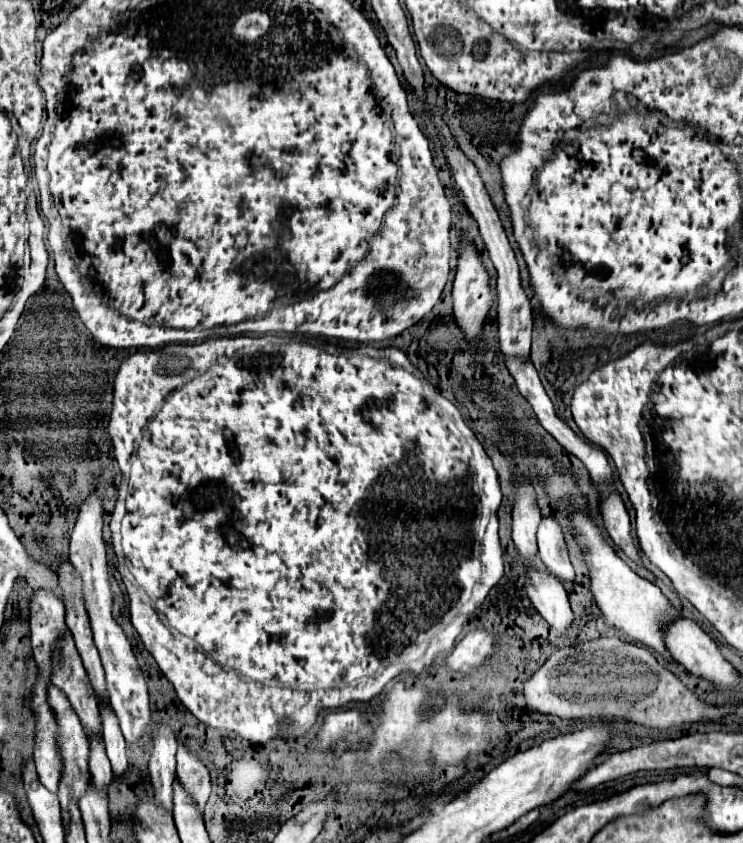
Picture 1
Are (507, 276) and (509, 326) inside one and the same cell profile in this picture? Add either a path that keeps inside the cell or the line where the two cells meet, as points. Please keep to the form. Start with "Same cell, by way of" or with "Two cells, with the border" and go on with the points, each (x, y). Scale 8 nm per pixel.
Same cell, by way of (513, 300)

